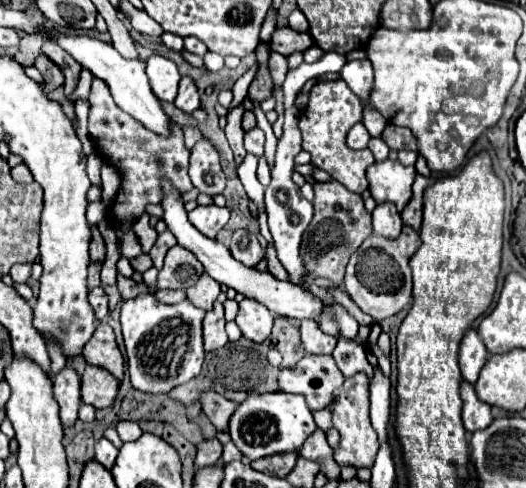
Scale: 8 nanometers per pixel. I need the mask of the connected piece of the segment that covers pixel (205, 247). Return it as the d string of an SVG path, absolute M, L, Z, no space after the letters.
M169 179L161 181L161 189L163 189L163 199L161 199L161 207L163 207L163 221L167 223L167 229L175 235L177 243L185 249L189 249L205 267L207 275L211 275L217 283L229 287L229 289L235 289L237 293L241 293L243 297L247 299L255 299L259 301L261 305L265 305L271 313L275 315L283 315L283 317L293 317L293 319L315 319L323 305L319 299L315 299L313 295L305 293L301 287L297 285L291 285L289 281L279 281L275 279L273 275L265 273L265 271L257 271L257 269L251 269L251 267L245 267L241 265L239 261L233 259L233 255L229 253L229 249L225 245L221 245L219 241L215 239L209 239L205 237L203 233L199 233L187 219L187 211L185 211L185 205L183 205L183 199L181 199L181 193L177 193L177 189L173 189L173 183Z

